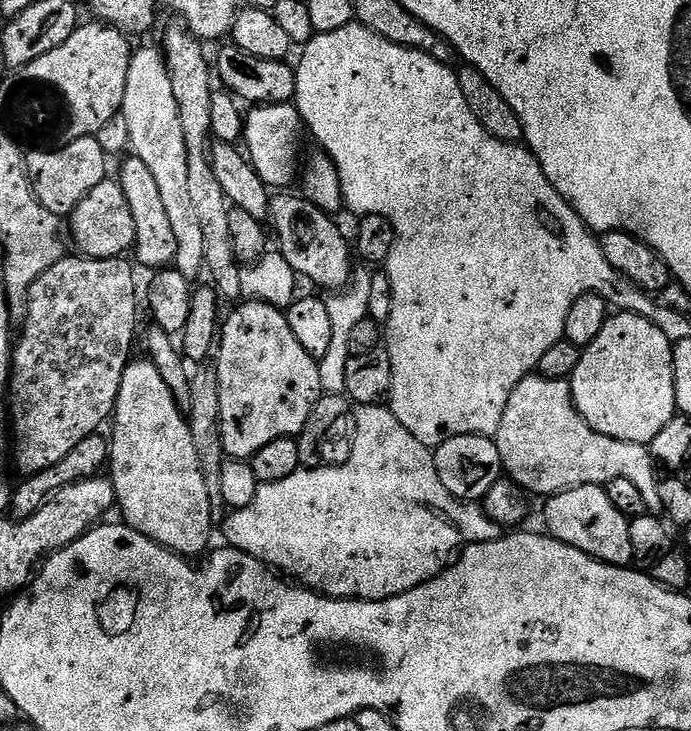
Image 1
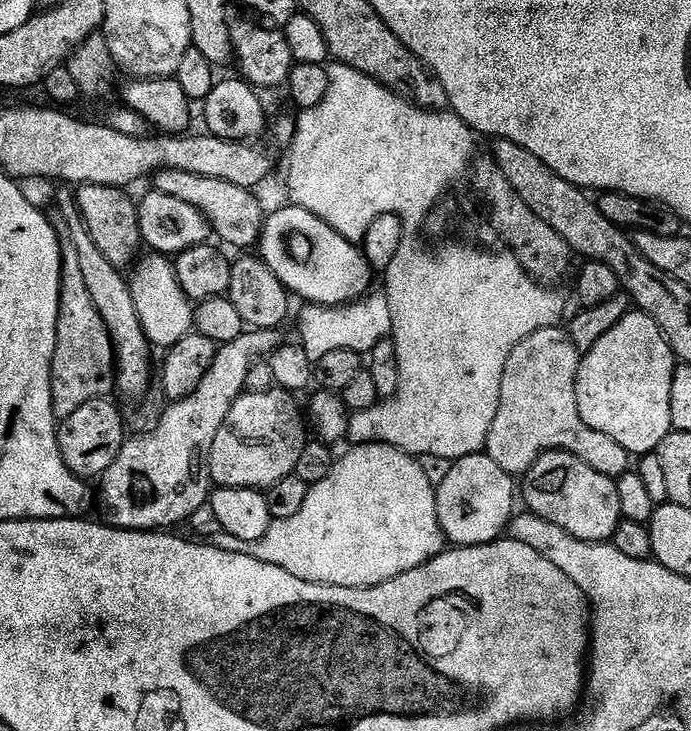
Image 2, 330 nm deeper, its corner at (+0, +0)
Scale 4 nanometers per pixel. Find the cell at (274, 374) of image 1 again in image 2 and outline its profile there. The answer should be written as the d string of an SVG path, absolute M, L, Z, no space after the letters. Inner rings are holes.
M281 388L264 394L246 392L236 400L214 438L210 454L208 475L216 488L267 490L295 473L308 434L303 413L300 414L294 400L291 393Z

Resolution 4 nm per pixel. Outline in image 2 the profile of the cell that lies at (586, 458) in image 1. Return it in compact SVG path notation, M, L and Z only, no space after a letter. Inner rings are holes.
M559 327L538 330L530 334L510 354L506 362L506 370L502 374L502 394L498 402L498 414L494 418L494 426L490 426L486 455L494 458L502 470L509 472L513 478L520 478L532 468L533 462L545 452L569 452L576 459L586 462L598 474L610 477L621 476L629 471L630 454L614 442L614 438L606 438L606 434L598 434L598 430L590 430L576 409L576 371L580 368L581 353L577 352L571 340Z

